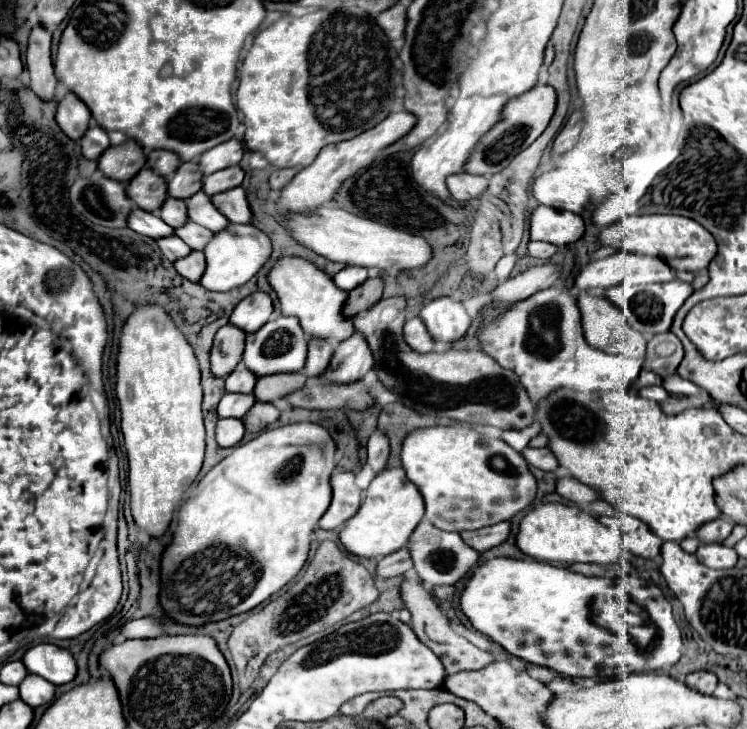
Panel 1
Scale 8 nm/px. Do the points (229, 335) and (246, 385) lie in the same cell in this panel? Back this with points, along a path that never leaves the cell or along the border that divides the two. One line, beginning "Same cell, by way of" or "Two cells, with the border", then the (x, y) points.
Two cells, with the border (225, 378), (226, 376), (228, 376), (228, 374), (230, 374), (230, 372), (233, 372), (239, 366), (239, 363), (242, 362)

